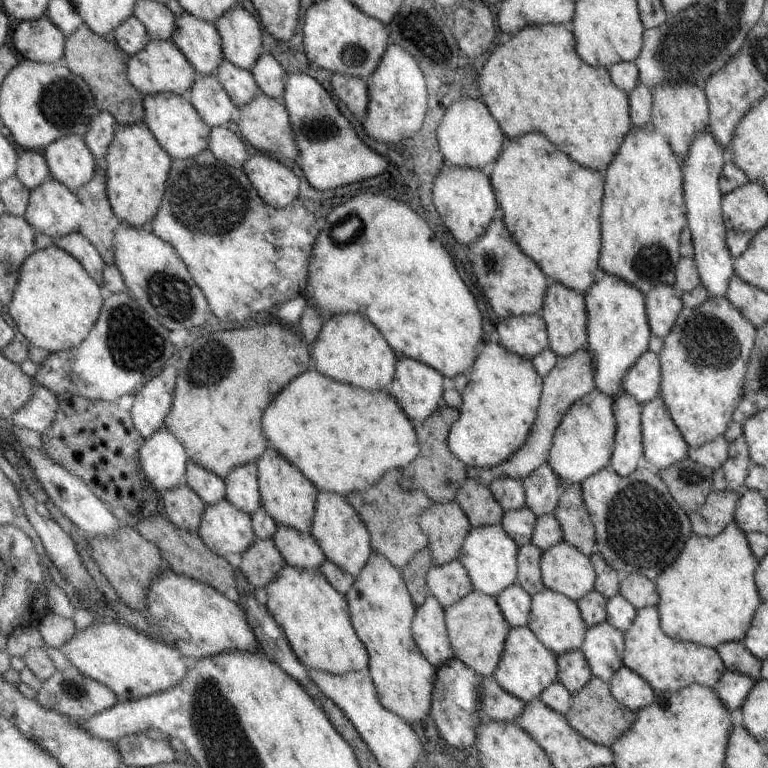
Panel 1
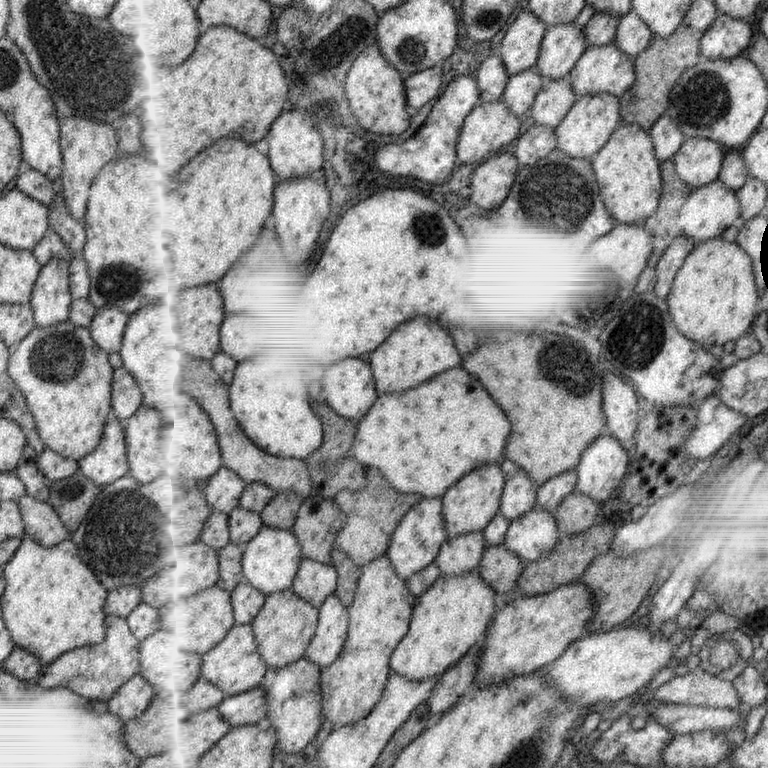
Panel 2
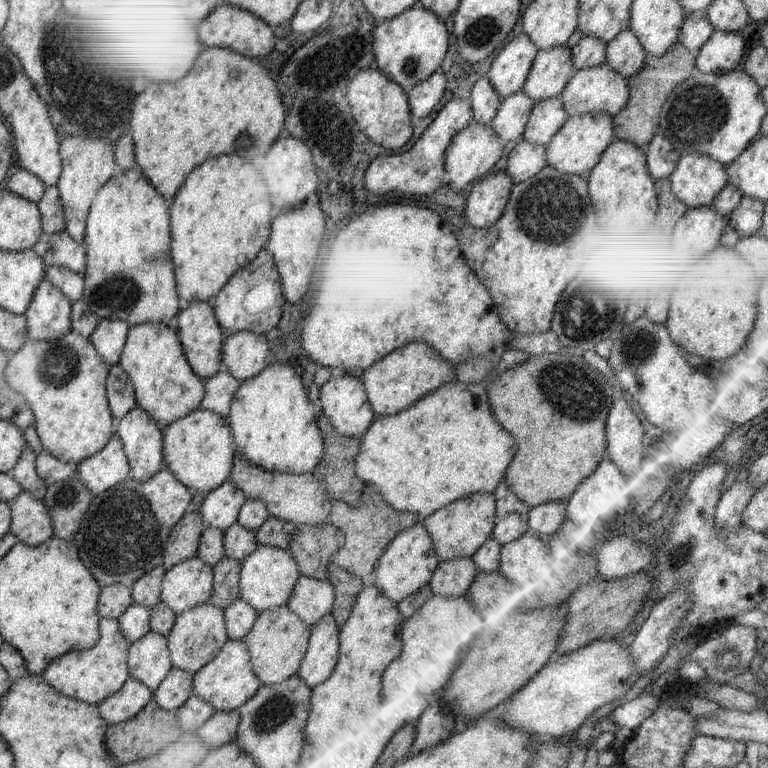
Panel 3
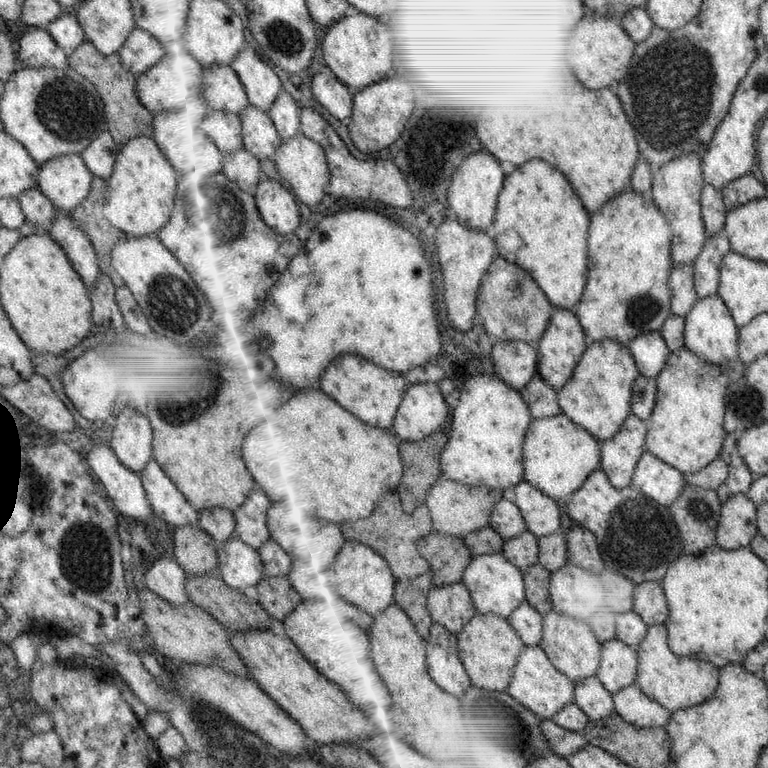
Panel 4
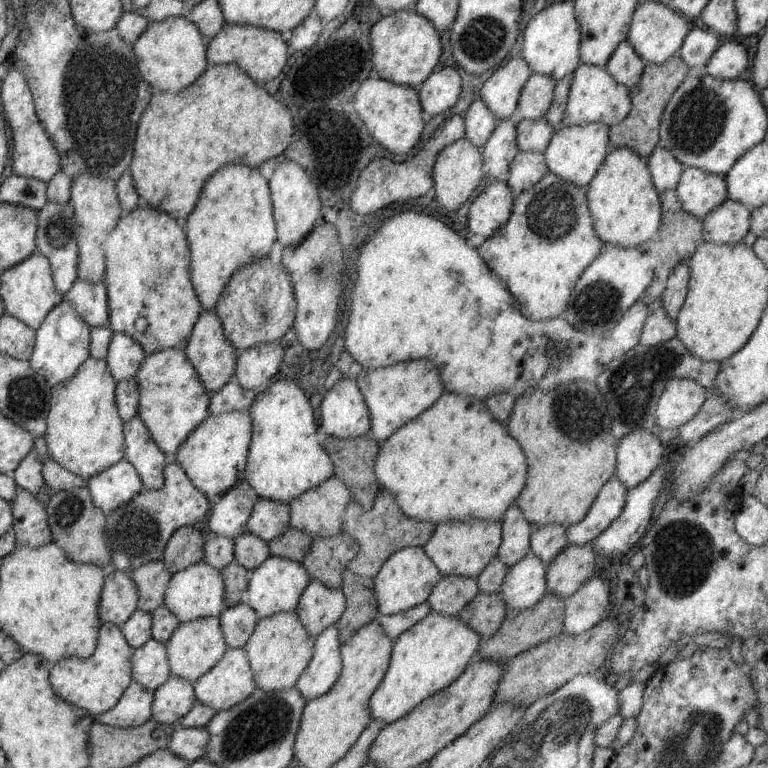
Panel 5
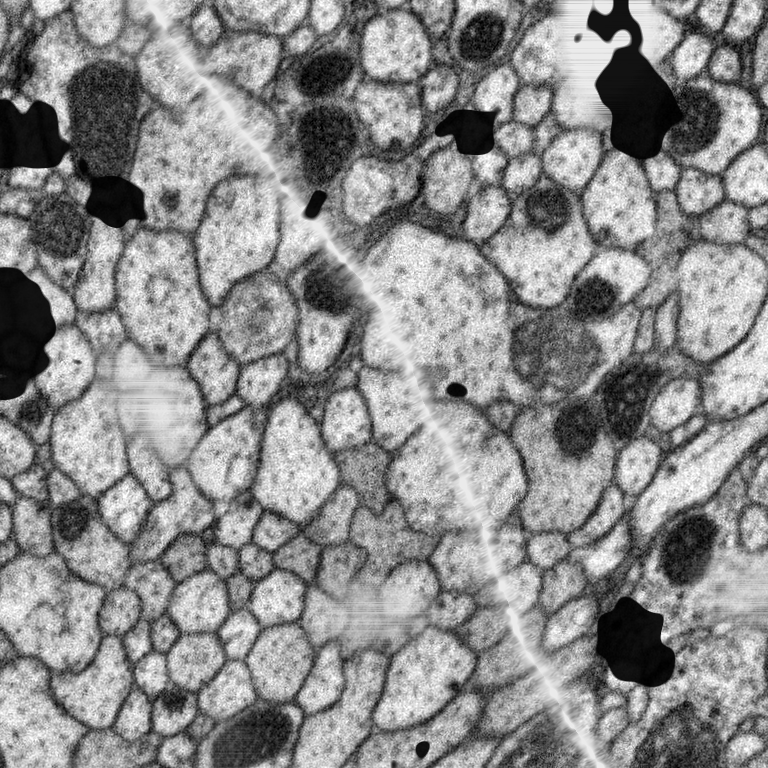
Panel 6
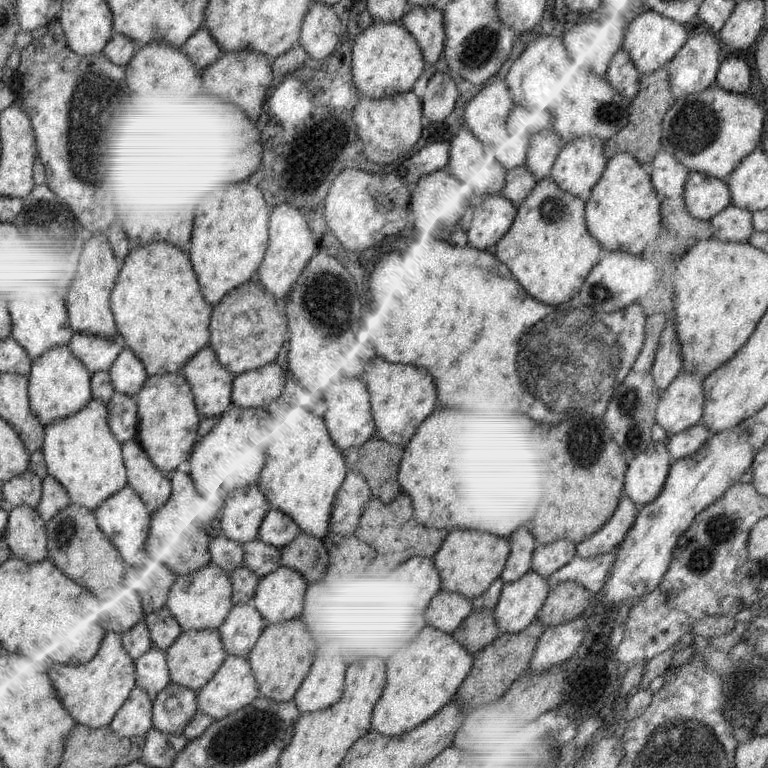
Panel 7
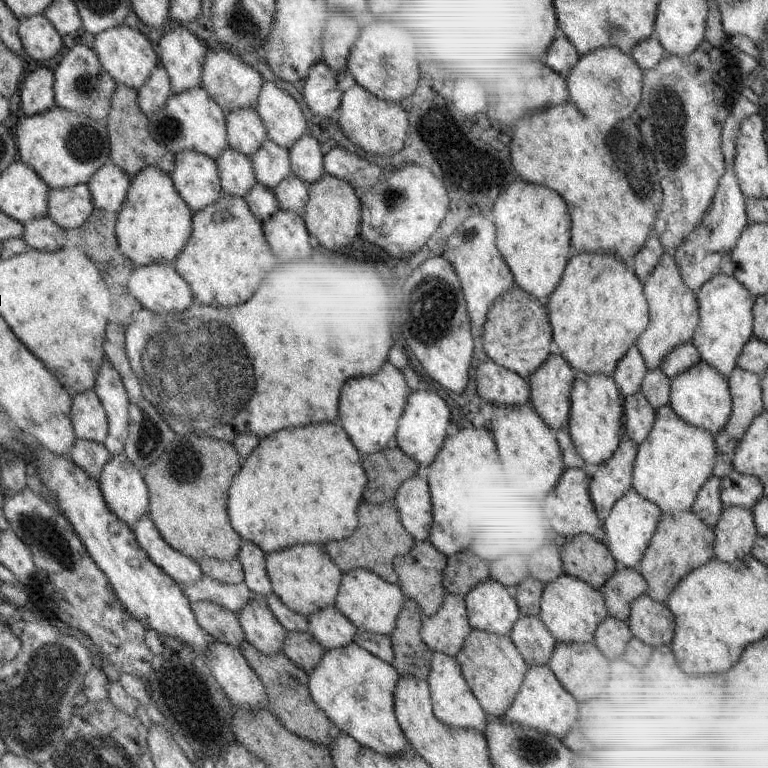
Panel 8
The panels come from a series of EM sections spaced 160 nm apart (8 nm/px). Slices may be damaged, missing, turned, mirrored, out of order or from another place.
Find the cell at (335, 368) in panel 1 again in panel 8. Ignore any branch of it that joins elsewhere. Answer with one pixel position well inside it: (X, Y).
(371, 406)

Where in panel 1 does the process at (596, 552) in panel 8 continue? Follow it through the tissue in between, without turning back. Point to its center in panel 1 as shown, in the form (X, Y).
(577, 528)

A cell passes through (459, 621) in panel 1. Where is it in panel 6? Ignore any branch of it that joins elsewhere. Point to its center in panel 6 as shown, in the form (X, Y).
(282, 657)

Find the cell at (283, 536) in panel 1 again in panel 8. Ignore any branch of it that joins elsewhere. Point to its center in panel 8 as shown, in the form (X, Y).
(330, 627)

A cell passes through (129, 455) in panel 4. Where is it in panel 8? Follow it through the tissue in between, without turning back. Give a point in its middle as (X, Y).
(122, 482)

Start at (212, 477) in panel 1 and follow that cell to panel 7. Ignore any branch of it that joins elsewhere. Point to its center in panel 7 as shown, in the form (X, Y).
(547, 558)

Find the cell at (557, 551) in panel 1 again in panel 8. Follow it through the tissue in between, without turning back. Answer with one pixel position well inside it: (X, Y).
(571, 609)

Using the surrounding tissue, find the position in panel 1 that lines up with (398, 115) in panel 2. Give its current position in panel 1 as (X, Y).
(369, 122)

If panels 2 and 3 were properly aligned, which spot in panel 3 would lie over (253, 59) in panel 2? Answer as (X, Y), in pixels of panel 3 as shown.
(249, 70)

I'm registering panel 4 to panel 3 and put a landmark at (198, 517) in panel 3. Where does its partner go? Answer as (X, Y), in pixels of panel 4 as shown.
(566, 518)

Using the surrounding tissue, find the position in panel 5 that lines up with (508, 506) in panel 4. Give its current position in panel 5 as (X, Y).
(260, 501)

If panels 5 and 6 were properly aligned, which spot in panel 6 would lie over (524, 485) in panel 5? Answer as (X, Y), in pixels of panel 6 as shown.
(521, 481)

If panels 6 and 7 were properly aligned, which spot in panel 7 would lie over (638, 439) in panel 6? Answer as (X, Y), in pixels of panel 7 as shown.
(646, 437)

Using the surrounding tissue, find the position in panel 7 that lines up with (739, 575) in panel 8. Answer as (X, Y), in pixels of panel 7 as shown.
(23, 581)

